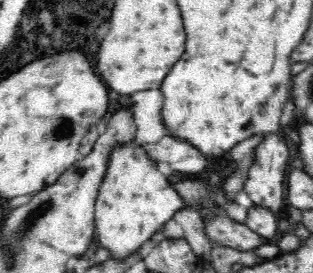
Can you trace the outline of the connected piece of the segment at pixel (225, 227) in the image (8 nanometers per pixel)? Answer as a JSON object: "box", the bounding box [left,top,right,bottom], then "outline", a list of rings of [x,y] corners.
{"box":[205,216,266,251],"outline":[[[214,216],[214,219],[206,221],[205,232],[211,237],[211,241],[238,249],[240,251],[256,251],[266,244],[266,238],[250,230],[245,224],[237,223],[231,216]]]}

